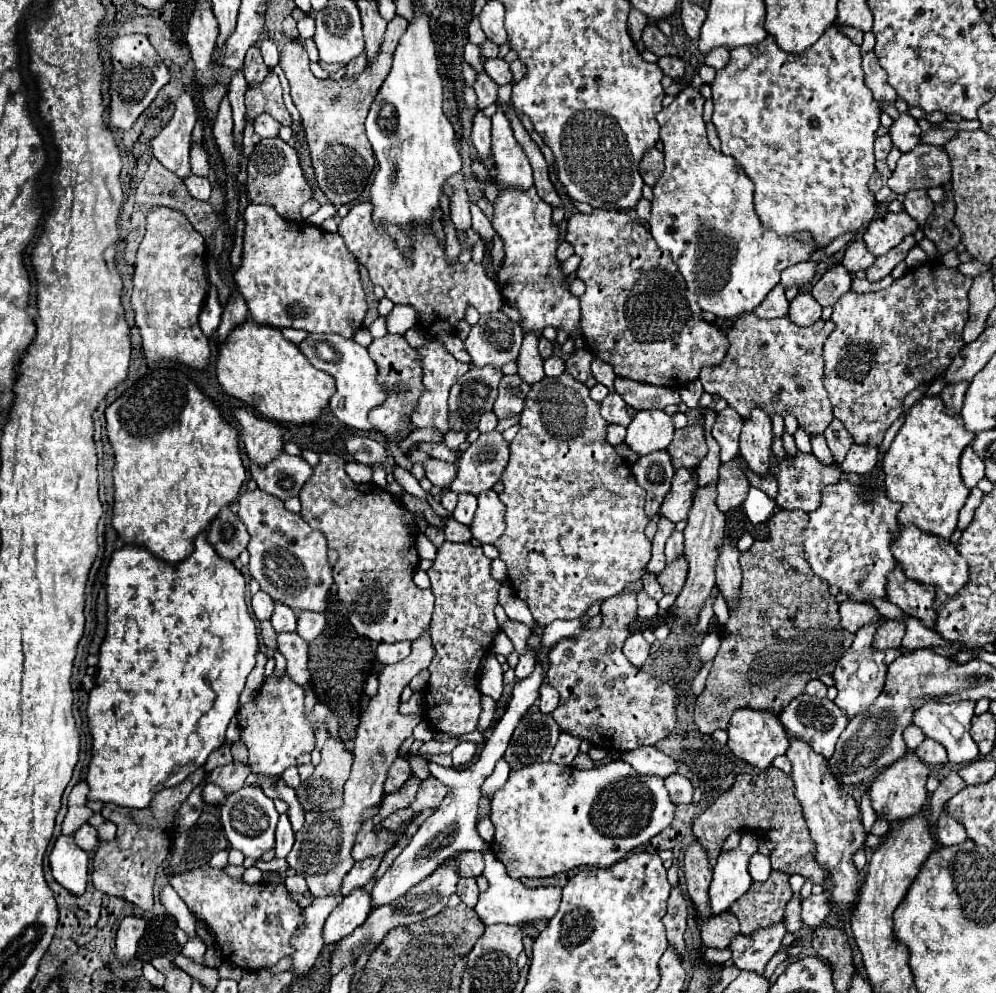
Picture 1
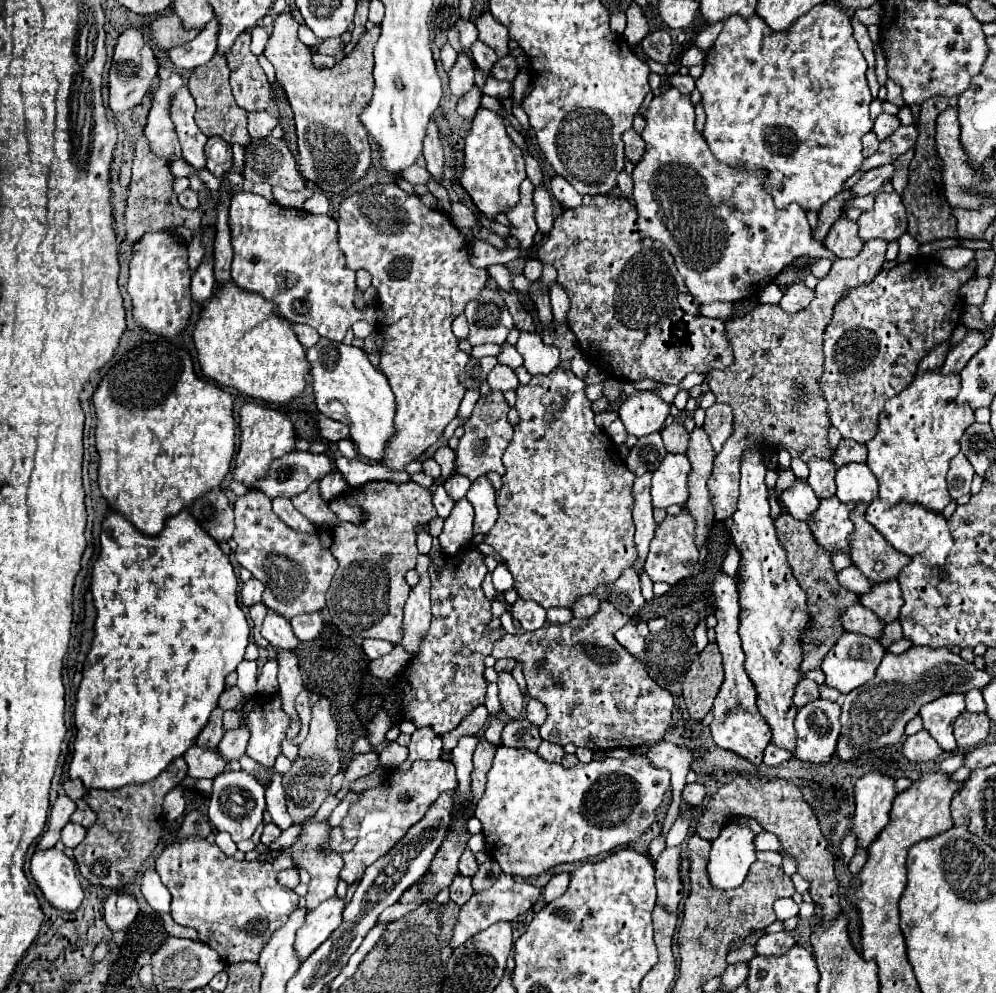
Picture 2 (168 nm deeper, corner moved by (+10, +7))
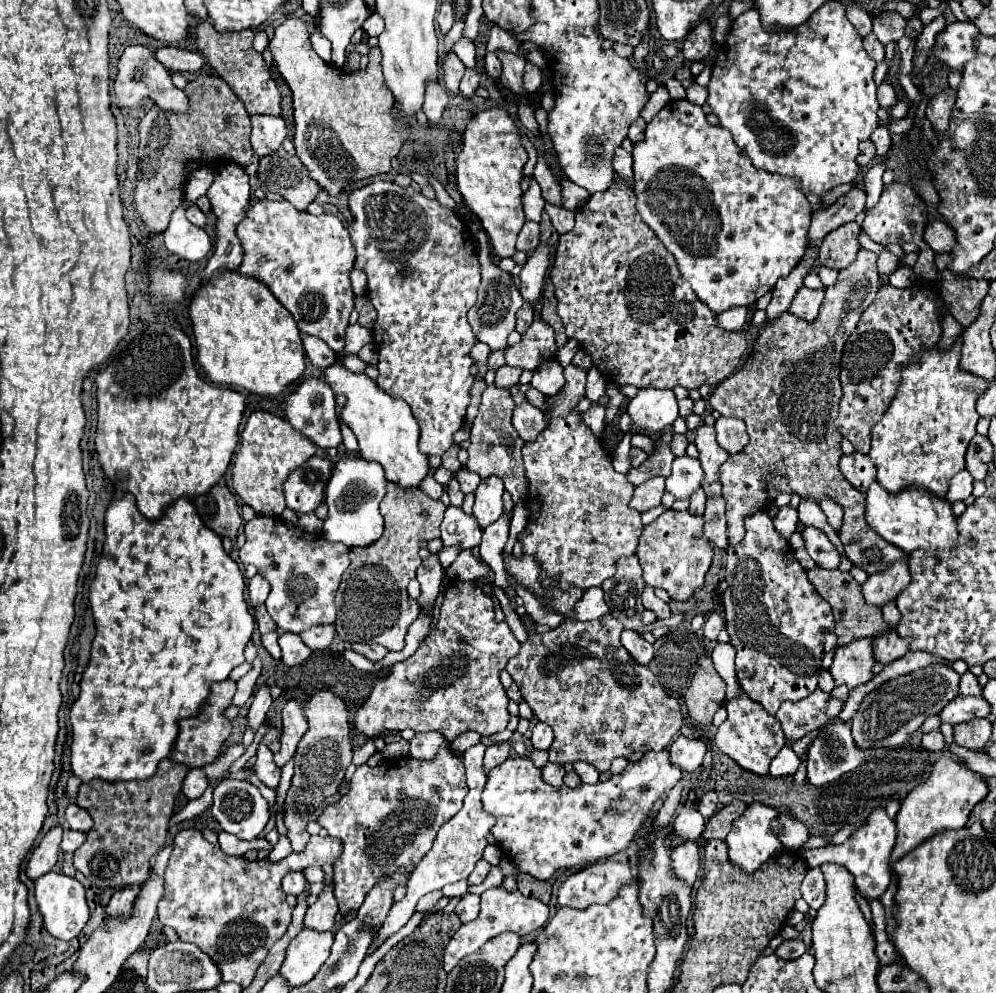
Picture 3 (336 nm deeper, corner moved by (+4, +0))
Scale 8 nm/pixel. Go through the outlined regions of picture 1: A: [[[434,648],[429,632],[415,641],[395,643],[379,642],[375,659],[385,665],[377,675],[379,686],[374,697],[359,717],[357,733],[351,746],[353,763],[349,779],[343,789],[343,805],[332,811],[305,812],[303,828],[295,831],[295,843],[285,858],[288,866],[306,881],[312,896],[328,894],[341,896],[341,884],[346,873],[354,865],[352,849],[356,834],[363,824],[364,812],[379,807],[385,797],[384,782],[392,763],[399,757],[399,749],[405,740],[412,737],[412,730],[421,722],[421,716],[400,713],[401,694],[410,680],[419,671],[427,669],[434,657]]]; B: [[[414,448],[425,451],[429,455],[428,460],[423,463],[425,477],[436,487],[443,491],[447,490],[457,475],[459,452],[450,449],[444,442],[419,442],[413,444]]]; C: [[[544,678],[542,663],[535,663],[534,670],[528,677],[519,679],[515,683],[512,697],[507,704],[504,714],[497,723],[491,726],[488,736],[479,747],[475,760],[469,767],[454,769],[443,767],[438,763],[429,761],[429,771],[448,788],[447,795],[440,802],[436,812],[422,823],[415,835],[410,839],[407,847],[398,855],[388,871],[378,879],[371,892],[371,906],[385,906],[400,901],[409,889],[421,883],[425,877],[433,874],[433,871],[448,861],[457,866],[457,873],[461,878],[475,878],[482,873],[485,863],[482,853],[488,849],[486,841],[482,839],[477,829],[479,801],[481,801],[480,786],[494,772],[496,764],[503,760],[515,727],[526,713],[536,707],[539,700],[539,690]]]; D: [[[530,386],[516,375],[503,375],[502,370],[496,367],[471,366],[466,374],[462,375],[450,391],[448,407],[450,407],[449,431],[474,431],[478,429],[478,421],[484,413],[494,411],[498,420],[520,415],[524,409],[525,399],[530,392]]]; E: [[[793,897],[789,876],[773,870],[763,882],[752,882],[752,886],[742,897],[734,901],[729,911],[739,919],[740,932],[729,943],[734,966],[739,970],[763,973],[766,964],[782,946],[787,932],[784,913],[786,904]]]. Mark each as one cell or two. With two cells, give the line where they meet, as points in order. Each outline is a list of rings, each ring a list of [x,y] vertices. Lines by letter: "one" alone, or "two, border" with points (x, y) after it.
A: two, border (411, 642), (410, 651), (407, 656), (397, 662), (385, 665)
B: two, border (429, 457), (434, 456), (456, 464)
C: two, border (481, 853), (478, 850), (465, 849), (457, 852), (451, 859)
D: two, border (503, 375), (497, 387), (497, 395), (492, 403), (493, 409)
E: two, border (783, 918), (772, 922), (768, 926), (757, 928), (748, 934), (740, 932)

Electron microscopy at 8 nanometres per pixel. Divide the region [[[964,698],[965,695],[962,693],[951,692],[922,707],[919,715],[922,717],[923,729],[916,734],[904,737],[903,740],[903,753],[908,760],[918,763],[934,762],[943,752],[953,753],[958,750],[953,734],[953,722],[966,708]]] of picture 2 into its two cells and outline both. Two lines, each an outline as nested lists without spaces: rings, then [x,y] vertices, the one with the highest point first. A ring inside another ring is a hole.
[[[951,692],[925,704],[920,710],[923,729],[926,729],[946,752],[953,753],[958,750],[953,734],[953,722],[966,708],[964,698],[962,693]]]
[[[926,729],[920,730],[916,734],[904,737],[903,753],[908,760],[913,762],[924,763],[935,761],[938,756],[943,754],[945,750],[937,744]]]

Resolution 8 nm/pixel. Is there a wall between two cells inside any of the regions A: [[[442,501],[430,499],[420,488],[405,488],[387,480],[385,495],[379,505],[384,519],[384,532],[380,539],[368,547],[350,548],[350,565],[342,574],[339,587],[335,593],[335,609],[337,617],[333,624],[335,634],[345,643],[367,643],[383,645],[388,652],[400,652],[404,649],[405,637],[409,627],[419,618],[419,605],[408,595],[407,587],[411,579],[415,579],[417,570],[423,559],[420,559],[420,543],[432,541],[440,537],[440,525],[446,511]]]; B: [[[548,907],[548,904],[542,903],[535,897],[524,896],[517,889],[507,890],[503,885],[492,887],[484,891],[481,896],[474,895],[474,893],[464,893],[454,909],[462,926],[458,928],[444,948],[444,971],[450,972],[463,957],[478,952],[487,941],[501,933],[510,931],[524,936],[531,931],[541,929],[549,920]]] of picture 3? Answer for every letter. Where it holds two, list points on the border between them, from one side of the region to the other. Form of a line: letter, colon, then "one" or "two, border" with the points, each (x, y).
A: one
B: two, border (481, 896), (478, 914), (462, 924)

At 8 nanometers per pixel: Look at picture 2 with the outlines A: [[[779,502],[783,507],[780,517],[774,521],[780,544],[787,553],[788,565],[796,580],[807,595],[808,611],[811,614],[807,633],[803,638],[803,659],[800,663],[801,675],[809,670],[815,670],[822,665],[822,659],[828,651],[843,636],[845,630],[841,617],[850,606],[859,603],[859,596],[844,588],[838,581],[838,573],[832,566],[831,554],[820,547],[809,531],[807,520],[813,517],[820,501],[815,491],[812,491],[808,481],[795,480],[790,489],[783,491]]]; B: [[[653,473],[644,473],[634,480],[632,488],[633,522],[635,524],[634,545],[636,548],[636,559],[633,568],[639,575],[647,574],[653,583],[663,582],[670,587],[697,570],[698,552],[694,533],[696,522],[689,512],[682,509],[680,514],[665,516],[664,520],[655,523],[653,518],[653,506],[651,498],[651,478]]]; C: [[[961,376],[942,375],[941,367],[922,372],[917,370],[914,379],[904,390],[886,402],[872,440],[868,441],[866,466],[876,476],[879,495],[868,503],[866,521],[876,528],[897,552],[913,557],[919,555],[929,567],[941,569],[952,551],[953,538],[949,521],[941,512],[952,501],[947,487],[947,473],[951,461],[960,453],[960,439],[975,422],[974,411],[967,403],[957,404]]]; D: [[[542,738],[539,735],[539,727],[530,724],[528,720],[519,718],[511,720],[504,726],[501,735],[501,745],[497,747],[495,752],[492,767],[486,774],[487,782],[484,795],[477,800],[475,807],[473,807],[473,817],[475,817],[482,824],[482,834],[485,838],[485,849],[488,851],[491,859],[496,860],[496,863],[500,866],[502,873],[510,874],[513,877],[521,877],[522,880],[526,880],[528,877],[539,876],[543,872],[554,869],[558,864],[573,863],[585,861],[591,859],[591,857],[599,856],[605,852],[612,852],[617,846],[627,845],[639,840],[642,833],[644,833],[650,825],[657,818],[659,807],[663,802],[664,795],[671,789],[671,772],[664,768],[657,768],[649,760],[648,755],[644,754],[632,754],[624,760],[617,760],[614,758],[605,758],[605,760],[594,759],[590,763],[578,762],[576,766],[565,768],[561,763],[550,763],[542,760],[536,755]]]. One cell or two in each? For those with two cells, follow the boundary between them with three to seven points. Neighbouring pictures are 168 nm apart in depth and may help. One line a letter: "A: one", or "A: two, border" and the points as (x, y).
A: two, border (783, 511), (787, 511), (796, 519), (806, 522)
B: two, border (656, 523), (644, 560), (643, 570), (645, 572)
C: two, border (878, 497), (889, 505), (899, 502), (919, 503), (929, 510), (940, 513)
D: two, border (501, 745), (525, 747), (535, 752)

